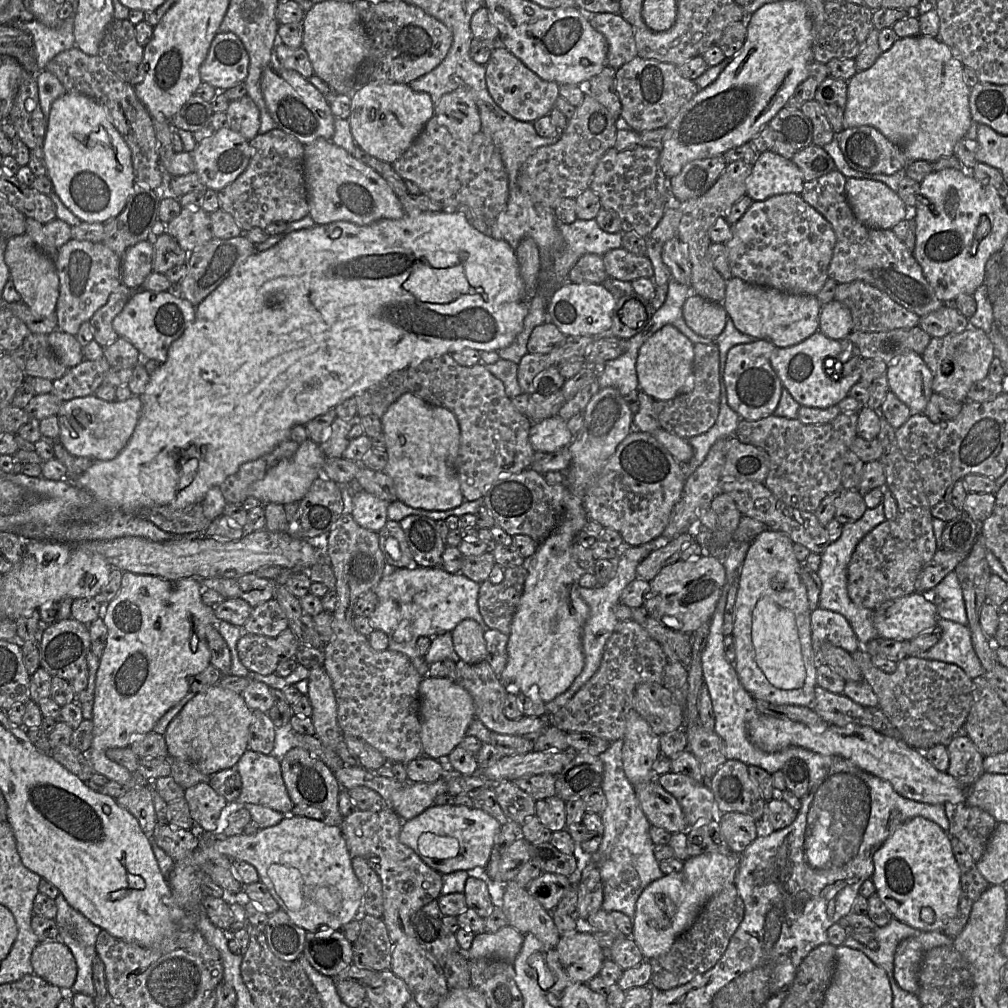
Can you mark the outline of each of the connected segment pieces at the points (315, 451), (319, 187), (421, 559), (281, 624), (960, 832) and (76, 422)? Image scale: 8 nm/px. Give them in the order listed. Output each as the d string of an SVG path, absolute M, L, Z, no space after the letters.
M310 439L303 441L295 454L282 459L275 466L268 468L264 478L255 482L248 489L248 496L257 498L263 505L268 503L288 504L299 502L308 492L313 481L323 476L325 456L319 445Z
M319 138L305 146L304 179L308 215L316 225L346 221L366 226L380 220L399 220L405 216L399 198L387 181L331 140Z
M409 515L400 521L416 565L440 566L445 542L435 520L424 515Z
M272 598L253 607L242 628L246 633L275 637L288 628L288 619L279 602Z
M945 803L949 820L948 834L959 839L975 862L978 862L997 824L996 820L978 806L963 803Z
M89 395L62 403L58 412L60 433L58 442L74 457L87 457L94 461L114 459L131 438L143 408L140 396L124 401L107 402Z

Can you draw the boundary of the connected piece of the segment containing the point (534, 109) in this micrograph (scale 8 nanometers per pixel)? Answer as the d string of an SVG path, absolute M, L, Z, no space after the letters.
M506 48L492 51L485 65L485 80L489 94L495 103L513 118L534 123L549 115L559 96L560 85L541 79Z

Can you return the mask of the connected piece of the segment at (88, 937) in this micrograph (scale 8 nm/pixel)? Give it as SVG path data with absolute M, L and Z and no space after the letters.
M59 893L54 901L57 908L57 914L54 920L58 929L58 936L55 941L62 942L70 949L77 964L76 980L70 990L65 991L70 993L70 995L80 993L91 997L94 997L95 991L98 991L101 997L107 996L108 989L105 977L105 966L97 956L95 949L97 937L102 929L71 907L61 893Z

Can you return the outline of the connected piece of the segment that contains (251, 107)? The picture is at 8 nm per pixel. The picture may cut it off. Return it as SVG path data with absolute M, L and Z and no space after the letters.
M248 94L230 101L225 113L229 117L230 129L246 140L250 141L259 134L260 111Z

